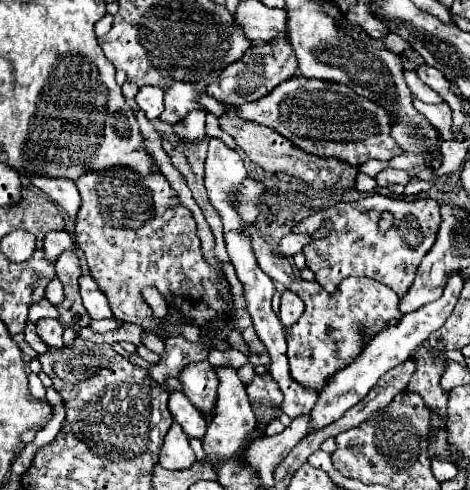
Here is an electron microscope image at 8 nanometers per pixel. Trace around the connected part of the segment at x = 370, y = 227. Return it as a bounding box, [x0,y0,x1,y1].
[291,194,441,296]

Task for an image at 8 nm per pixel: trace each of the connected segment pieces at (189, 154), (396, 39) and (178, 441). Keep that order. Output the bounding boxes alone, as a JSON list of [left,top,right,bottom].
[[155,120,229,264],[381,34,411,54],[159,422,197,470]]

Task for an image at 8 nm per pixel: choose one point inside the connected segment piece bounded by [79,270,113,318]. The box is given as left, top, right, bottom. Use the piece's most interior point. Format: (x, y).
(97, 305)

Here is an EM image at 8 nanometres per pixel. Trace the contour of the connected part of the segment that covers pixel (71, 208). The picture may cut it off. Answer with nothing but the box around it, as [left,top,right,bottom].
[31,176,81,218]

